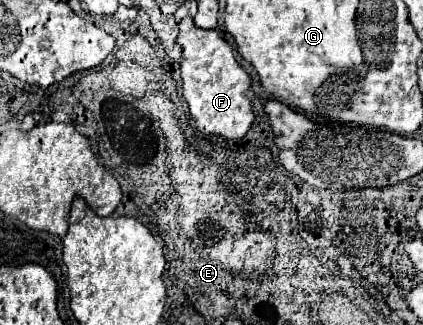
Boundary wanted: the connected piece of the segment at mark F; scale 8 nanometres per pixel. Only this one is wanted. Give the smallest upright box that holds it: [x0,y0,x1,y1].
[178,16,254,140]

